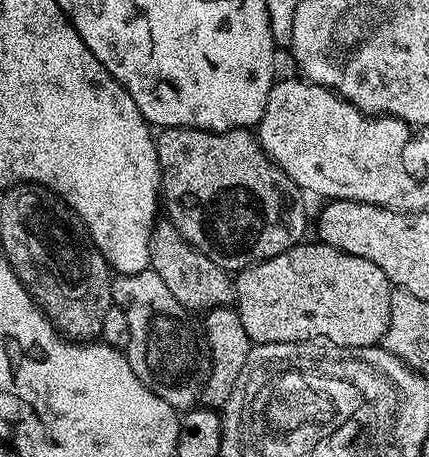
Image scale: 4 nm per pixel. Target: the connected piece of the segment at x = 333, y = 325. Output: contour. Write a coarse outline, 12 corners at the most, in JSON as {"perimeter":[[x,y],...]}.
{"perimeter":[[299,242],[236,276],[254,344],[381,345],[389,278]]}

